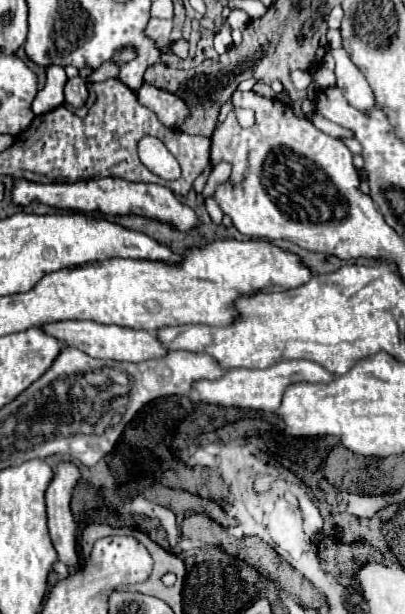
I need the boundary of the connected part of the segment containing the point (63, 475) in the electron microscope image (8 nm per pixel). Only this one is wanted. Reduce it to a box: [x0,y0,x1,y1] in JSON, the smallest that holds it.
[45,463,79,567]

